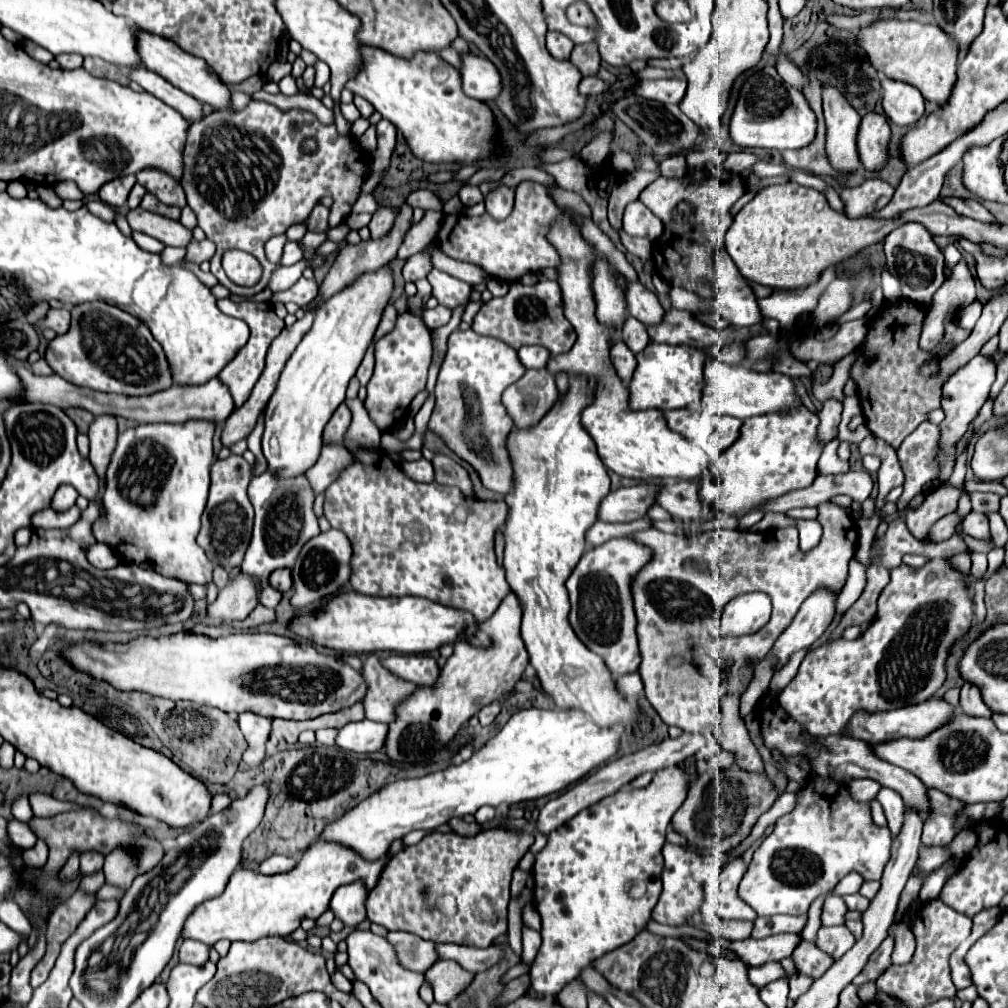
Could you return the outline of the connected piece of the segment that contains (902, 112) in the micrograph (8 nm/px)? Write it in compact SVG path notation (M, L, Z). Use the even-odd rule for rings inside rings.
M880 77L882 83L882 107L886 117L896 125L914 125L924 115L922 93L902 81Z

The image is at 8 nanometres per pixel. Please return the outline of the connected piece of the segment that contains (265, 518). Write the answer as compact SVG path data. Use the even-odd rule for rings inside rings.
M264 471L262 475L252 479L248 487L248 497L250 503L254 505L256 519L254 519L252 541L246 551L246 559L242 563L242 571L264 581L270 577L274 569L292 567L304 543L320 533L318 519L312 509L314 491L304 473L282 479L276 471Z

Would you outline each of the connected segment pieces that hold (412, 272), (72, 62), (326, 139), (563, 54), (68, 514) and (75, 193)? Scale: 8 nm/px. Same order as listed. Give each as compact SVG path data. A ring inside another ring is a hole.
M430 249L422 251L422 253L416 253L412 257L406 259L406 265L402 269L404 273L404 279L406 281L418 281L418 279L424 279L428 273L432 271L432 261L430 261Z
M58 55L56 61L60 63L62 69L76 69L76 67L82 67L82 55Z
M250 101L242 111L214 111L212 115L198 121L196 125L190 125L186 147L184 147L182 187L186 193L188 207L196 213L198 227L206 233L206 239L216 243L216 253L210 259L210 273L220 281L220 285L224 285L228 291L234 291L238 295L262 291L268 285L272 273L280 267L278 263L274 265L266 259L264 243L272 235L286 233L290 225L304 221L324 195L334 197L330 227L340 225L348 217L358 197L358 191L368 177L366 161L368 157L364 157L360 149L354 149L354 139L340 137L334 125L322 125L308 111L300 111L300 109L280 111L278 107L264 101ZM308 135L320 139L320 147L314 153L302 153L300 149L302 139ZM226 249L242 249L252 253L264 267L262 279L252 287L240 287L236 283L230 283L230 279L224 275L220 265L222 251Z
M548 31L548 35L546 35L546 45L548 45L548 51L550 51L556 59L568 59L568 57L570 57L570 51L572 51L572 47L574 47L574 43L572 43L566 35L562 35L562 33L558 33L558 31Z
M76 505L64 513L58 513L54 509L46 509L46 511L40 511L32 517L32 527L44 527L44 529L70 527L72 523L78 521L78 517L80 517L80 509Z
M70 181L56 183L54 189L56 189L56 195L58 195L60 199L84 199L84 193L82 193L74 183L70 183Z

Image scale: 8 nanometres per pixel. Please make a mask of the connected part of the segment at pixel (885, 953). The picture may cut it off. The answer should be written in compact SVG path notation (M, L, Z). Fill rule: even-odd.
M888 935L880 947L870 955L866 967L860 971L860 975L856 975L854 983L856 985L862 985L866 981L876 981L888 967L890 967L890 955L892 955L892 949L894 949L894 937Z

